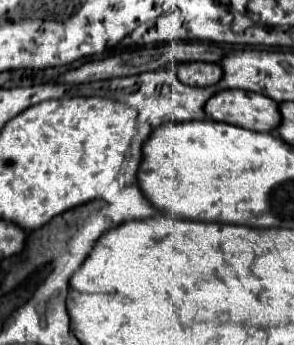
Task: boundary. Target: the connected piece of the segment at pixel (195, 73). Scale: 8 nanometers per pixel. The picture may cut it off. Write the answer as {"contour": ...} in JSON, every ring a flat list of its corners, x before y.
{"contour":[[184,62,178,66,178,78,186,86,212,86,222,78,222,68,208,62]]}

